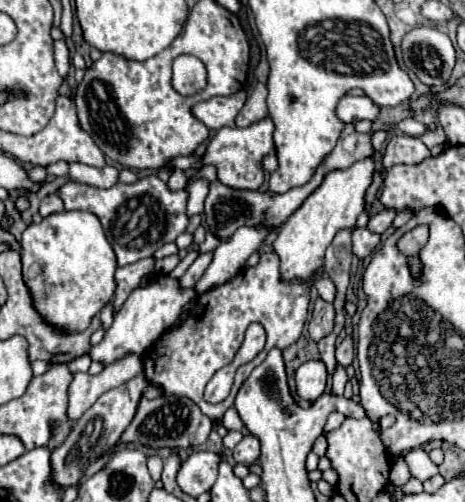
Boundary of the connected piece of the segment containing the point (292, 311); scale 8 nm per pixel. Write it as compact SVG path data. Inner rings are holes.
M274 251L264 253L256 267L246 267L232 281L218 285L208 293L202 293L196 299L196 305L190 309L186 321L182 321L180 327L162 333L162 337L152 345L152 349L144 353L144 373L148 381L160 385L164 389L164 395L184 395L192 399L202 409L202 413L206 413L212 421L222 419L224 411L234 405L234 397L240 385L250 375L250 371L264 361L268 349L272 347L286 349L288 345L296 343L296 339L302 333L308 313L310 285L300 281L290 283L282 281L278 265L280 259L276 257ZM250 323L260 323L264 327L266 331L264 349L252 361L238 367L234 387L224 401L216 405L208 403L204 399L206 383L218 369L222 369L234 359L244 341L244 331Z

